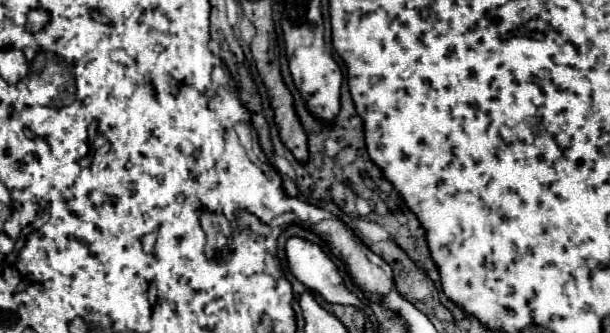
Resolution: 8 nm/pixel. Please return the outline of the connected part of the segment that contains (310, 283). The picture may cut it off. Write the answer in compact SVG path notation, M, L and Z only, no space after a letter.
M291 237L285 245L285 253L289 271L297 281L311 289L311 293L319 293L327 303L361 307L361 301L351 291L347 291L335 263L323 253L319 245Z

